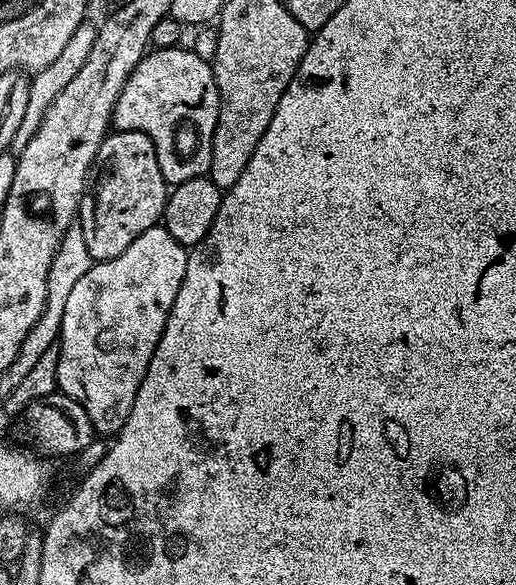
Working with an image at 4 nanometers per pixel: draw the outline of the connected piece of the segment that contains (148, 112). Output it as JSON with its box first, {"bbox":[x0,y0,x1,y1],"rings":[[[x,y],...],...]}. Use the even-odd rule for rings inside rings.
{"bbox":[112,46,220,187],"rings":[[[180,46],[155,50],[145,54],[134,72],[130,72],[112,109],[112,126],[116,130],[137,130],[150,136],[164,181],[174,187],[208,173],[220,93],[207,57],[199,58],[194,51]]]}

